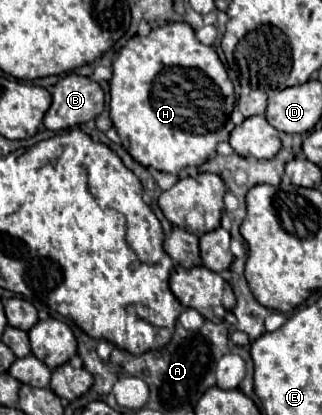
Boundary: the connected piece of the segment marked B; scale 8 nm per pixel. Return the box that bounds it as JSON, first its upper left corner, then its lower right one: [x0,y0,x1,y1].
[43,73,105,131]

